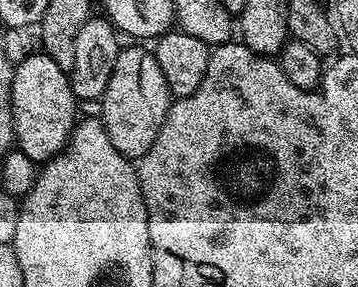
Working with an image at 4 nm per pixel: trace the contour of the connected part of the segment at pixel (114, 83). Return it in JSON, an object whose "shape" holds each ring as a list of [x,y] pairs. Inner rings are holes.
{"shape":[[[140,44],[128,45],[114,60],[114,72],[110,72],[110,84],[106,84],[102,99],[102,121],[110,136],[110,144],[114,144],[122,156],[138,160],[150,144],[154,144],[154,136],[158,136],[174,98],[166,84],[166,76],[162,76],[162,68],[158,68],[155,53],[151,49],[143,50]]]}

